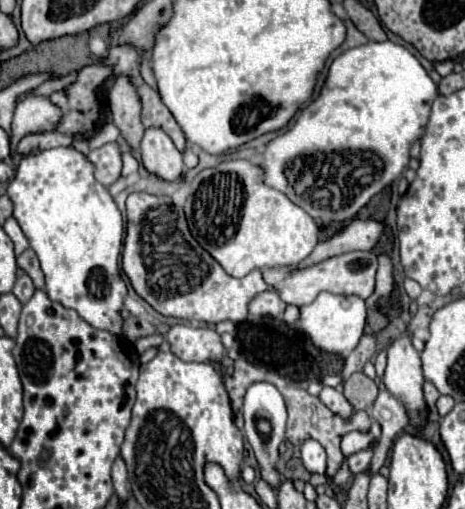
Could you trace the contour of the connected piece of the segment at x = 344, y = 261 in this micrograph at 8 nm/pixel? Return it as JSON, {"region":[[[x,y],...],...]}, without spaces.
{"region":[[[351,251],[343,255],[335,255],[331,259],[325,259],[317,265],[305,267],[305,269],[291,269],[291,267],[277,267],[277,269],[265,269],[263,277],[267,283],[271,283],[281,299],[289,305],[303,307],[311,303],[321,291],[335,293],[335,295],[357,295],[357,297],[371,297],[375,291],[375,275],[377,275],[377,255],[373,251]]]}

